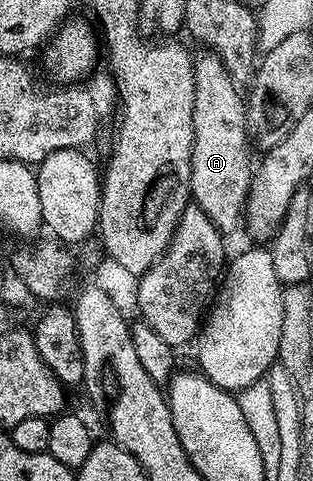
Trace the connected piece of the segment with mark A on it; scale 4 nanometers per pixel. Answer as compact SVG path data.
M203 53L204 55L196 55L192 68L194 69L194 149L192 150L192 160L190 161L190 196L191 202L202 209L206 213L206 217L210 217L210 221L214 221L214 225L219 229L221 235L231 236L231 231L236 231L245 226L246 208L248 205L248 190L252 184L252 172L254 170L254 159L248 156L248 147L250 148L250 140L248 138L248 116L246 114L246 99L238 88L237 80L224 68L223 63L211 53Z

